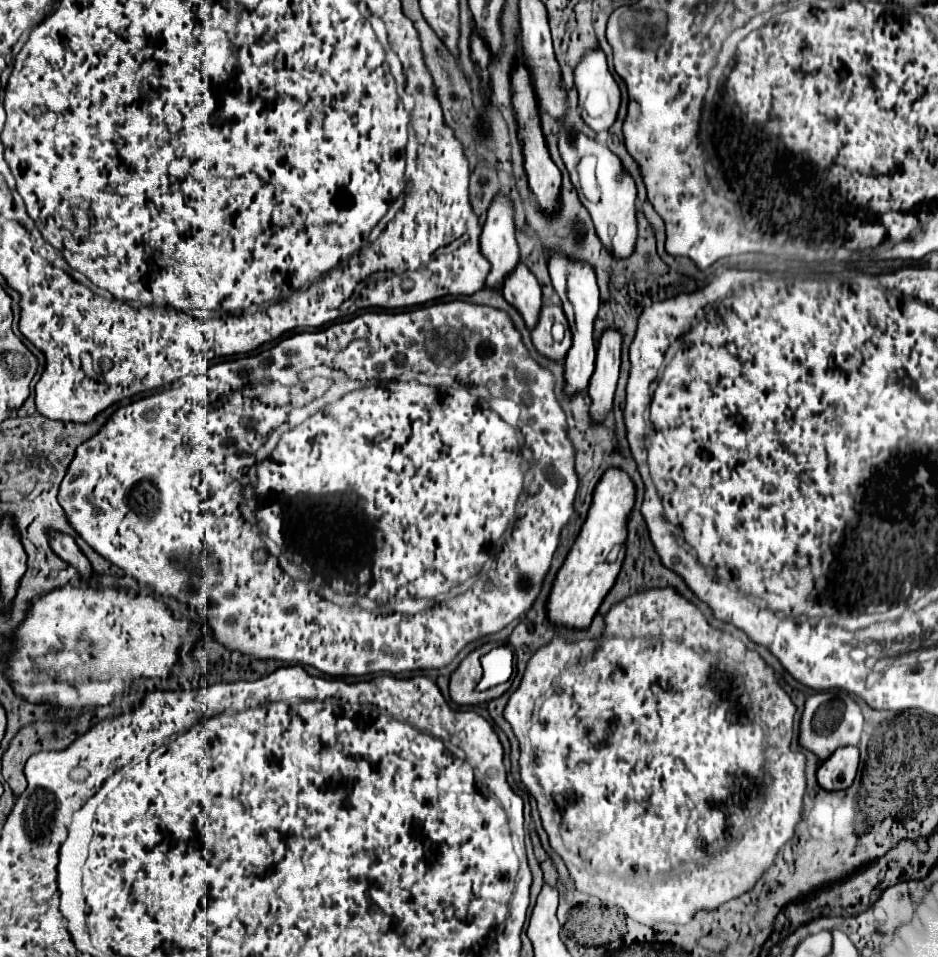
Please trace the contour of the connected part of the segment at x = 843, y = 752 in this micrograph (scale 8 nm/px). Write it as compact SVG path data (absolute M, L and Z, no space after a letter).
M859 746L835 750L817 770L817 782L825 790L845 790L853 784L859 768Z

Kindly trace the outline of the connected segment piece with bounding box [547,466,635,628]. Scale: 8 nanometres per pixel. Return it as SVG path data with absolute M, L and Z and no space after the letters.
M611 466L603 478L597 482L593 492L593 502L587 514L587 520L565 558L563 568L559 570L549 602L547 612L549 620L569 628L587 628L599 610L603 598L613 588L625 560L627 544L627 522L635 506L635 484L631 476Z

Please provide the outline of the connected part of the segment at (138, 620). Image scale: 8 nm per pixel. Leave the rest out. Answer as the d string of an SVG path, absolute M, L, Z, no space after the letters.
M65 586L35 598L29 618L17 630L21 642L19 652L9 660L9 678L17 694L31 702L61 704L73 708L73 712L109 704L113 696L123 692L125 682L137 676L167 678L171 666L177 662L179 650L183 646L191 648L199 638L199 630L189 628L193 628L193 624L175 620L171 612L151 596Z

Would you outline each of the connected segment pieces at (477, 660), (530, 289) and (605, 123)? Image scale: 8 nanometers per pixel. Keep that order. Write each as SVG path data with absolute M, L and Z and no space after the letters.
M477 648L473 650L463 662L461 666L453 672L451 676L451 700L455 704L461 706L475 706L475 704L483 704L489 702L497 696L503 694L503 690L507 690L505 686L497 686L491 688L487 692L477 692L477 684L483 678L483 668L481 668L481 656L487 652L487 648Z
M519 262L503 282L503 296L509 304L513 304L525 318L525 324L533 328L539 318L541 310L541 286L535 278L535 274Z
M595 50L593 54L587 54L579 66L575 68L575 86L579 92L579 108L581 108L581 118L585 120L585 124L599 132L607 132L613 122L617 120L617 112L621 106L621 90L613 78L613 74L607 68L605 62L605 54L603 50Z

